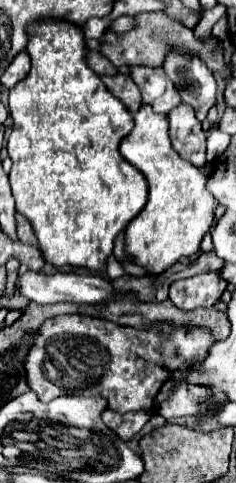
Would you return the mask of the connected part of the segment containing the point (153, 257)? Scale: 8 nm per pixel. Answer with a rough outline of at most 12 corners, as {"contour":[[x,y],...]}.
{"contour":[[133,114],[121,156],[149,182],[125,250],[161,274],[199,252],[217,200],[171,146],[165,114]]}

